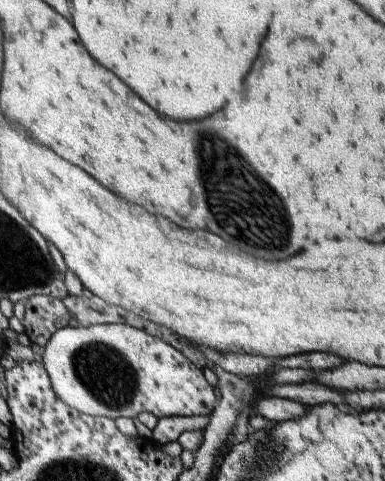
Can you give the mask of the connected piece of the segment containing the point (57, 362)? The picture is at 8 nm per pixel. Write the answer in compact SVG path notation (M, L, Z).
M112 323L61 328L50 337L39 358L55 395L70 408L88 417L106 417L115 422L116 418L133 419L142 413L153 414L159 419L206 416L217 407L216 394L205 379L202 369L161 338L130 325Z

